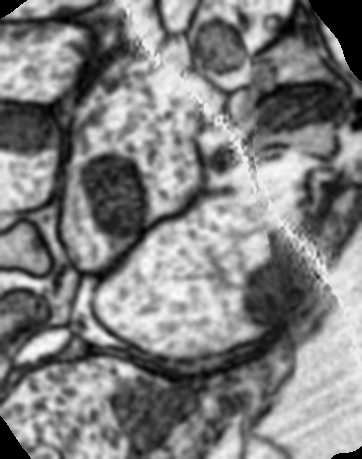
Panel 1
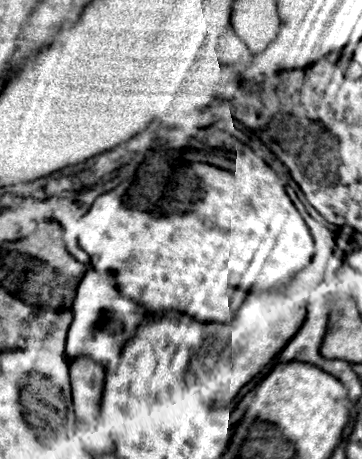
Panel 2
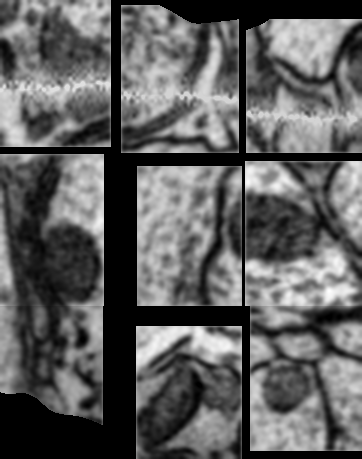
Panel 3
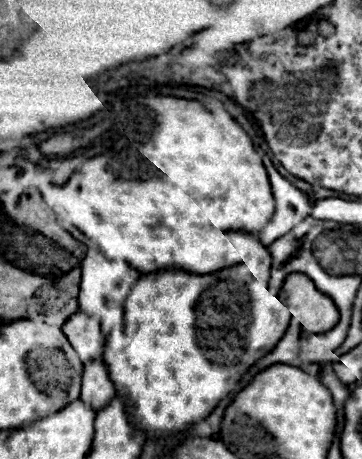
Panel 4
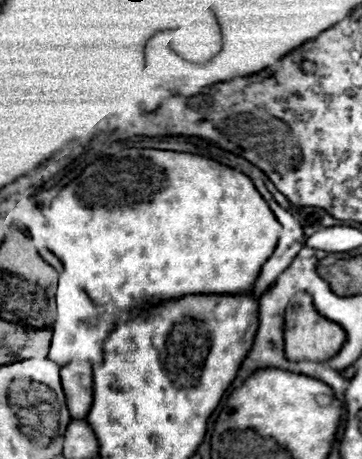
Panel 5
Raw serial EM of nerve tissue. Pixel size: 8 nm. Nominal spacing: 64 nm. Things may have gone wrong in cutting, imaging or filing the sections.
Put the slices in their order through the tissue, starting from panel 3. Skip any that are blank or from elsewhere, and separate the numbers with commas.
3, 4, 1, 2, 5

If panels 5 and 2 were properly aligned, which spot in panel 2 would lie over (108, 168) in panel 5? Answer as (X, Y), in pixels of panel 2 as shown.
(158, 179)

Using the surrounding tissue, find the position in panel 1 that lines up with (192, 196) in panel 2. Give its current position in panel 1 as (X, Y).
(246, 299)

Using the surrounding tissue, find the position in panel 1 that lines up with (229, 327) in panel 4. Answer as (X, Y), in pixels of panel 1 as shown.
(107, 199)

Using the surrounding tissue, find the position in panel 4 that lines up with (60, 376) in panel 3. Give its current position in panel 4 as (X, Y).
(14, 169)

